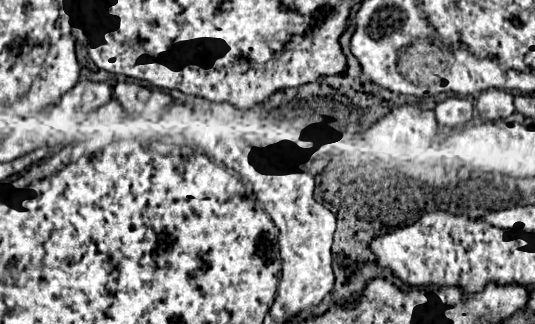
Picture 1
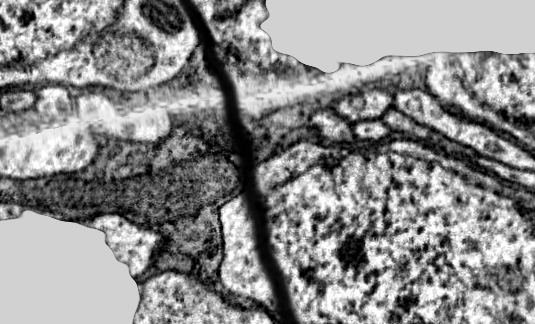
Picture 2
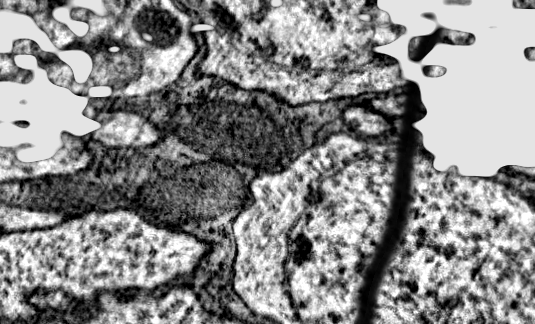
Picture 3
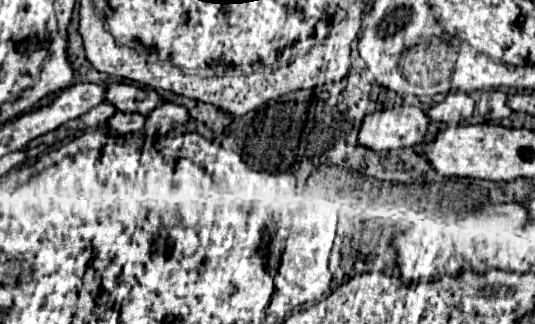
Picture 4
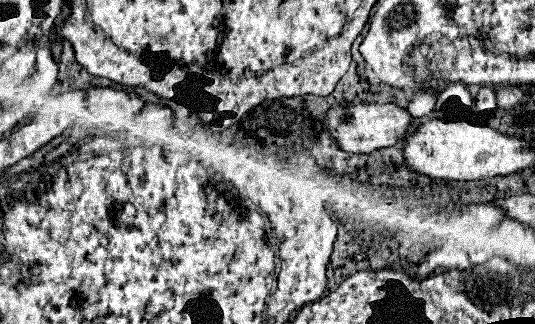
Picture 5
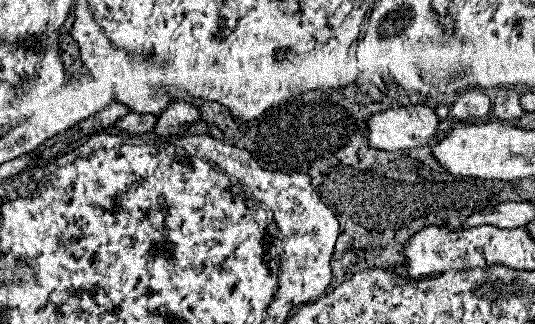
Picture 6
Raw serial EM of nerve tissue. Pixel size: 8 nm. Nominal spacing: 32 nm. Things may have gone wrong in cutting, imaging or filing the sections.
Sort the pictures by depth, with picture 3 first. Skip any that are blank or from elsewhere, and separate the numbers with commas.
3, 1, 2, 4, 6, 5

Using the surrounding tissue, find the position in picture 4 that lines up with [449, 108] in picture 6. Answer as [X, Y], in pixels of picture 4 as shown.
[433, 109]

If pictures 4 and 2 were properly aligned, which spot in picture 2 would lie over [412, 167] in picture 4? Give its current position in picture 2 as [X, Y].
[118, 163]

